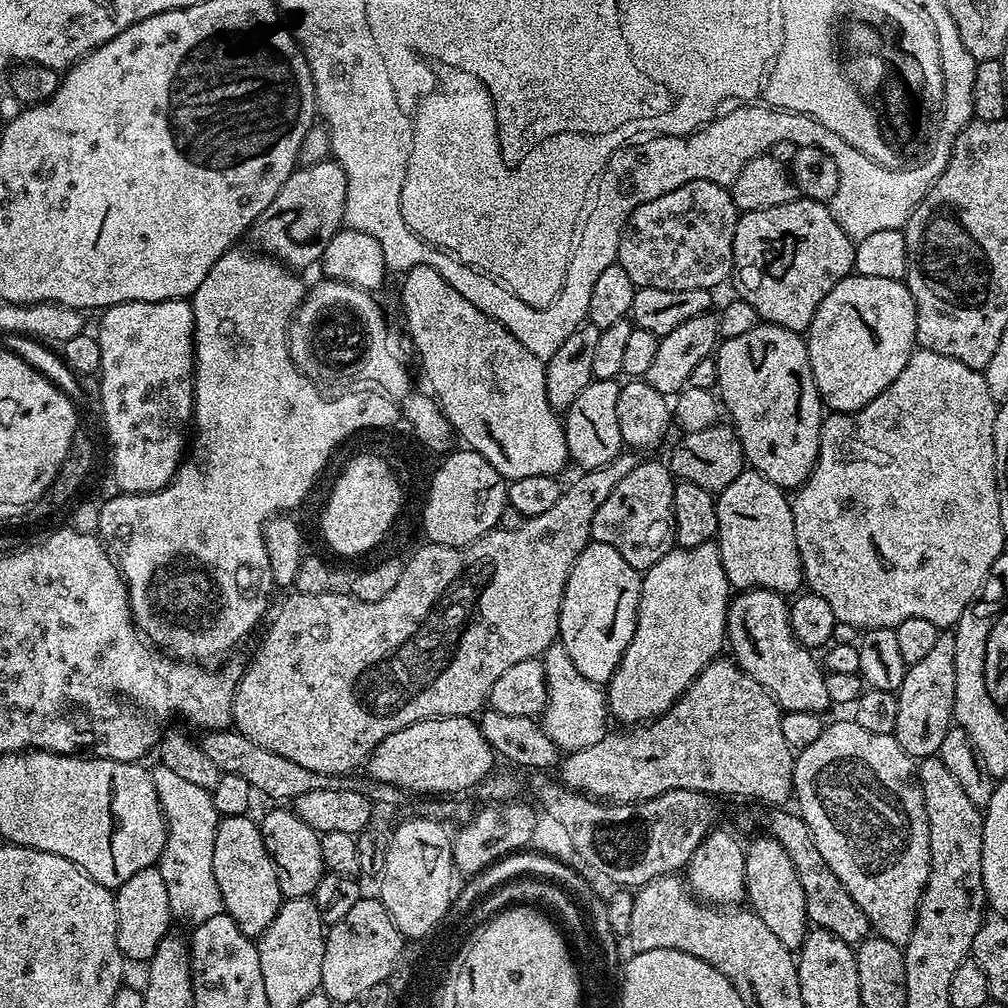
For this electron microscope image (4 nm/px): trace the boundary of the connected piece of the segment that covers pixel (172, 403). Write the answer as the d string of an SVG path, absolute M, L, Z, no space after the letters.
M187 299L162 302L135 300L103 309L99 316L100 329L95 329L94 335L102 350L98 373L100 408L104 411L104 428L108 431L108 444L112 447L112 476L121 493L157 492L165 488L180 469L186 456L186 433L193 423L192 374L196 327L192 306Z

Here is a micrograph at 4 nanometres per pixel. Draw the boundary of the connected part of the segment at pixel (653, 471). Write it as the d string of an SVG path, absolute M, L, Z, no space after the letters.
M656 460L637 462L634 470L610 490L610 498L594 510L592 540L598 544L614 546L630 566L646 570L654 566L676 544L674 526L674 490L677 481L667 463Z

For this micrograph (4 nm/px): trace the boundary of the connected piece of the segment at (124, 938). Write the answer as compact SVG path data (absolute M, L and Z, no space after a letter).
M156 866L138 870L134 878L122 882L122 886L115 889L114 895L118 910L118 950L128 962L151 960L154 950L158 950L165 936L169 935L171 928L168 927L174 924L165 879Z

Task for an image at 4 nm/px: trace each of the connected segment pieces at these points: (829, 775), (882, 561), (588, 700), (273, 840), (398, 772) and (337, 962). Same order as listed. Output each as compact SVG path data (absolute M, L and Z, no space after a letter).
M852 720L831 721L822 730L822 738L795 753L792 786L795 807L818 846L818 854L838 874L838 882L850 890L850 898L866 914L871 931L895 944L908 944L930 874L930 830L913 756L902 750L895 735L870 734L867 726Z
M920 348L919 350L913 351L912 357L906 362L906 366L902 366L902 374L898 374L898 378L894 378L894 382L890 382L890 386L886 386L886 390L882 394L878 394L878 398L874 398L874 402L862 406L862 410L858 410L857 412L832 412L831 414L825 415L824 425L820 428L820 449L818 450L816 464L812 468L812 472L808 476L806 483L801 484L799 488L795 489L790 503L792 505L792 518L794 520L794 538L798 542L798 554L802 558L804 584L807 585L811 591L815 592L817 596L826 598L826 603L830 606L830 610L834 610L836 622L846 622L850 626L854 626L861 630L867 630L869 628L896 629L902 622L906 622L906 618L926 618L926 622L934 622L937 628L948 630L960 621L962 610L966 610L966 606L970 601L979 597L980 588L986 582L986 578L990 574L994 562L1006 551L1006 544L1004 544L1006 530L1002 526L1000 499L998 498L998 486L996 485L994 426L996 425L997 407L997 400L990 394L990 390L986 390L986 378L981 369L966 366L962 362L958 362L958 358L946 358L946 354L938 354L937 352L931 352L925 348Z
M559 642L548 647L542 657L542 663L548 679L548 705L542 713L545 733L564 754L594 746L594 742L601 740L610 728L605 689L578 674L578 666L570 662L570 654L566 654L564 645Z
M284 806L273 808L276 809L266 813L264 820L259 821L259 826L262 842L276 867L281 897L290 900L302 900L311 897L326 871L322 862L321 833L306 826L306 822L302 822L302 818L298 818L295 811L288 809L287 812L284 809L287 807Z
M440 716L437 720L414 722L386 738L373 750L366 765L367 774L373 781L389 783L405 793L411 792L464 792L467 788L475 789L483 784L493 771L493 748L483 737L479 723L470 716Z
M361 898L347 912L342 922L331 925L324 938L322 978L320 988L336 1006L346 1006L351 1000L367 996L374 986L385 983L406 952L405 937L390 918L379 898Z

